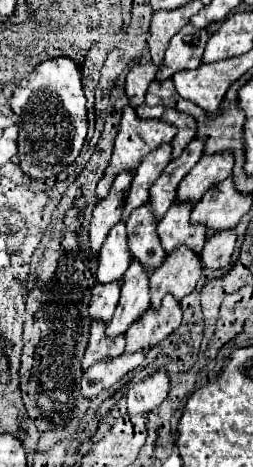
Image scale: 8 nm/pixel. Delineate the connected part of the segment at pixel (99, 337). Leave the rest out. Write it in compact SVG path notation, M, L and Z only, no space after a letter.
M93 321L81 367L89 369L97 361L119 357L123 353L123 349L125 349L125 337L117 337L117 341L109 341L105 337L105 325L101 325L101 321Z

